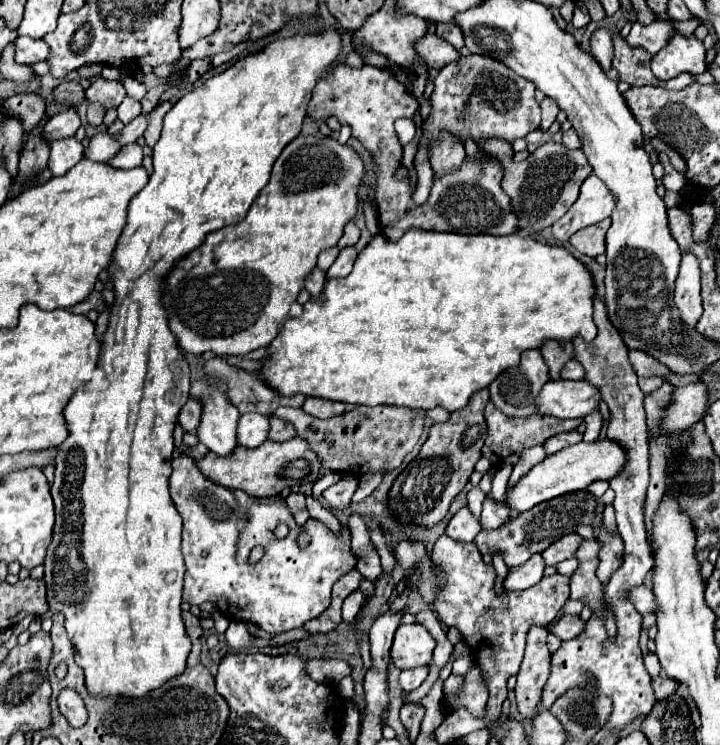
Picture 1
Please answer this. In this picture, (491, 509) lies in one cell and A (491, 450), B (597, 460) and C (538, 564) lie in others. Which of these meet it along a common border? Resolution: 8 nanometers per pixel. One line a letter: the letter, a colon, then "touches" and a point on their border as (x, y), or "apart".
A: apart
B: touches (506, 504)
C: apart

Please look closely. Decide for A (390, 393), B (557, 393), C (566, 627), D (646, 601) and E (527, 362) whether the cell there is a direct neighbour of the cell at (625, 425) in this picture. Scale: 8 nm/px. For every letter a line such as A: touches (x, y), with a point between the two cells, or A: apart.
A: touches (595, 325)
B: touches (595, 387)
C: touches (576, 635)
D: touches (631, 600)
E: apart

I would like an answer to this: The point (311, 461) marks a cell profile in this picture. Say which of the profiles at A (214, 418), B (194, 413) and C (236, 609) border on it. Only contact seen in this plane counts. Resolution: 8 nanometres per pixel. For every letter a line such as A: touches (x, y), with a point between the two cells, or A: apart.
A: touches (222, 455)
B: apart
C: touches (230, 487)

